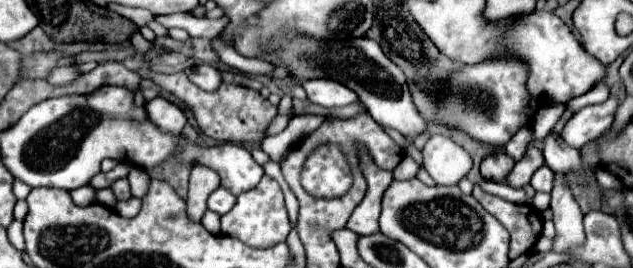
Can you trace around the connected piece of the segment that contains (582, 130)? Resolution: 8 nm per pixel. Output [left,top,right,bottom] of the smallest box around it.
[561,97,617,149]

